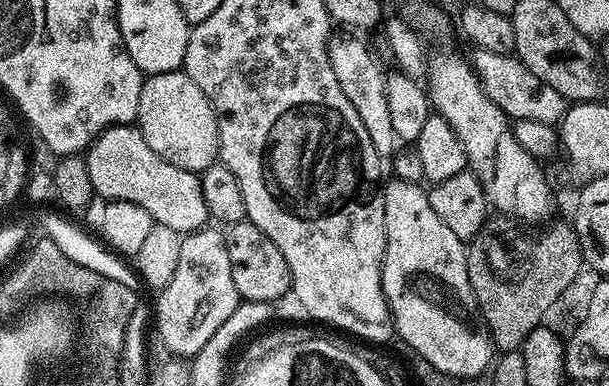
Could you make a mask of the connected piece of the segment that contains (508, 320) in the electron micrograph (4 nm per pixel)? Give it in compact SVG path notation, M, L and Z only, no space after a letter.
M494 215L469 242L468 283L472 283L495 350L521 350L524 339L547 320L546 312L584 270L580 239L573 224L557 221L547 224L543 233L533 233L533 228L523 227L509 215Z

